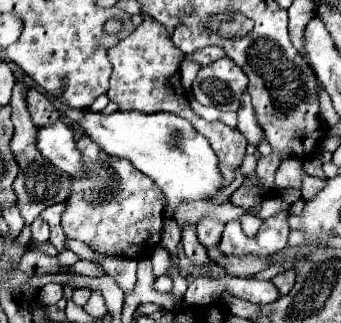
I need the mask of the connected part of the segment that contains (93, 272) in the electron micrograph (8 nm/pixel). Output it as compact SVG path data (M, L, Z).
M80 259L71 267L64 267L61 272L73 272L75 274L89 276L89 277L101 277L106 275L105 271L96 263L89 260Z

